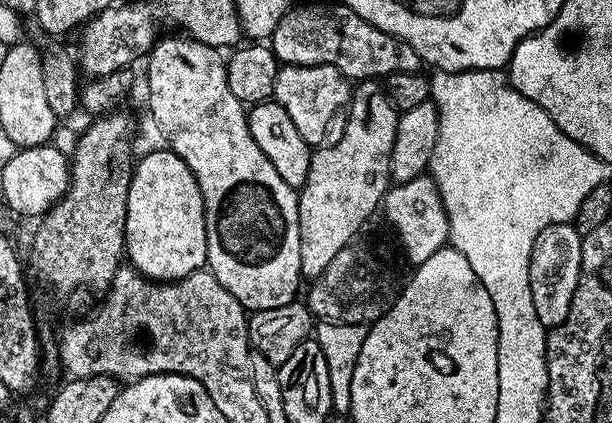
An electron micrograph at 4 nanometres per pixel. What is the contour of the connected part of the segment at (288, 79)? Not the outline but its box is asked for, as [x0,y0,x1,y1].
[274,64,352,148]

